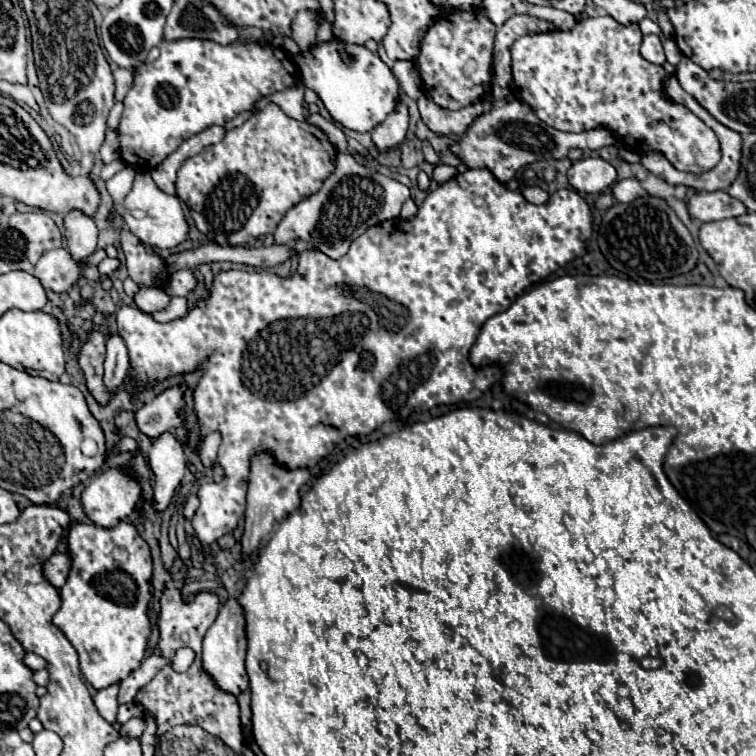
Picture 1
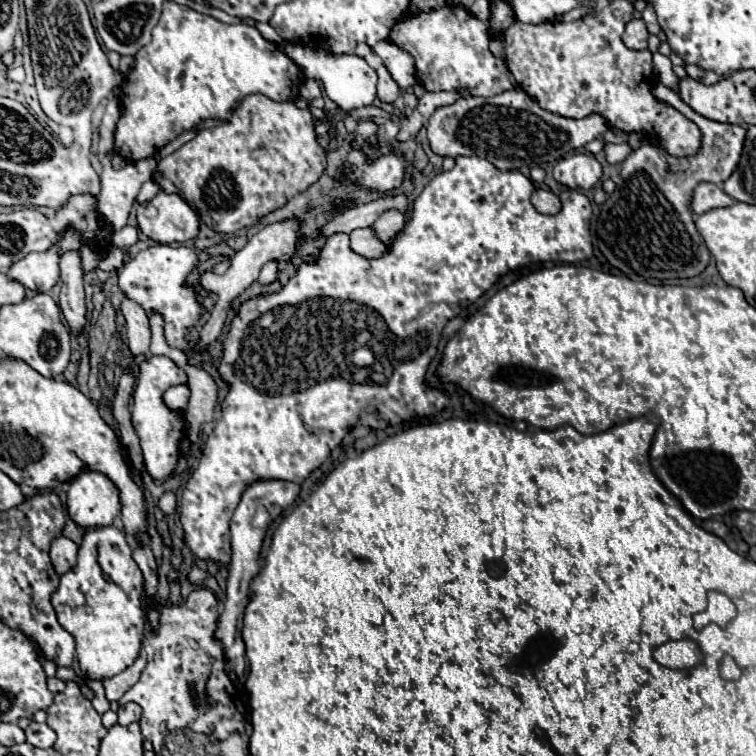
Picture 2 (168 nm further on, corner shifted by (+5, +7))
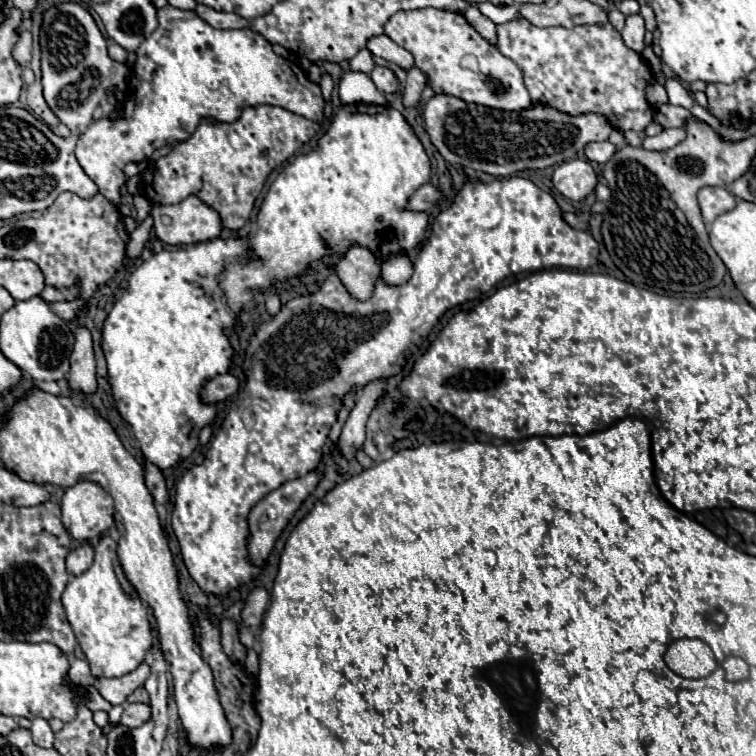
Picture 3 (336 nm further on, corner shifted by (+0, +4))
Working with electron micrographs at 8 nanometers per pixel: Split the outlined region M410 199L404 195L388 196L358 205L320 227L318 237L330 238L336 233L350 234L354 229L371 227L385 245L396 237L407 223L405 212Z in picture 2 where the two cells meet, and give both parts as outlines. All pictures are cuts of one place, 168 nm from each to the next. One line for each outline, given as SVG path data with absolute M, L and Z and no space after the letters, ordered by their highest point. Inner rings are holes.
M398 194L397 196L380 198L365 205L358 205L357 207L347 209L342 215L330 219L326 225L320 227L316 235L318 237L330 238L336 233L350 234L354 229L372 228L372 225L375 225L375 221L382 213L392 208L406 212L409 203L410 199L407 196Z
M392 208L382 213L377 221L375 221L375 225L372 225L371 229L376 230L378 238L385 245L388 245L396 237L397 233L404 228L404 224L406 223L405 212Z

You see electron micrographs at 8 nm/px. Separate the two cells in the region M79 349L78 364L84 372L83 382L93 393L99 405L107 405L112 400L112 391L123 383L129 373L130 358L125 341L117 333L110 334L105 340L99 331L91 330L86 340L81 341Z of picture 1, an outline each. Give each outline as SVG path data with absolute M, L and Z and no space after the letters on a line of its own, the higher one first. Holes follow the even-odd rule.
M99 331L88 332L86 340L79 346L78 364L82 369L83 382L93 393L99 405L107 405L112 400L112 391L103 384L103 362L105 360L106 340Z
M117 333L110 334L106 340L105 360L103 362L103 384L113 391L127 378L130 369L128 348Z

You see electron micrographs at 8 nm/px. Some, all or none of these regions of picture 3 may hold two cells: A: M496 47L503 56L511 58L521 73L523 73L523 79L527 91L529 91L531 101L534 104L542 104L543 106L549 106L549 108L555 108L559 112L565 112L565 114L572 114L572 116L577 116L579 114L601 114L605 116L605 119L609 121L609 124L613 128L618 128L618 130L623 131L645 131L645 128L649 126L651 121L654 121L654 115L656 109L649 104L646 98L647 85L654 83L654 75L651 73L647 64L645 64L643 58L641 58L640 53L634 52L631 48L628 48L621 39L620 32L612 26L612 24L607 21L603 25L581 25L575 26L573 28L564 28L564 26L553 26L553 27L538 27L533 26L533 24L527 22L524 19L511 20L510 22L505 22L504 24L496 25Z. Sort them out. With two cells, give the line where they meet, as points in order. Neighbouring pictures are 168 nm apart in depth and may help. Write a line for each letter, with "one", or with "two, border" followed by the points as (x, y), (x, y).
A: one

